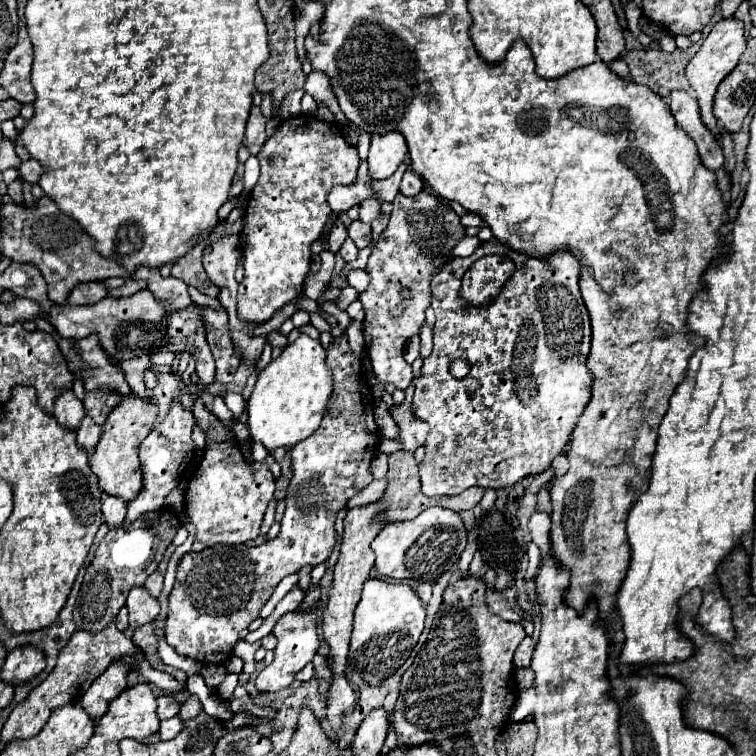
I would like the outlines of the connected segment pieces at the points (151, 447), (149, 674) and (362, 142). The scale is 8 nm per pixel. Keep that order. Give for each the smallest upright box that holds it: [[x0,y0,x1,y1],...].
[[126,401,196,525],[136,661,182,693],[347,121,370,160]]

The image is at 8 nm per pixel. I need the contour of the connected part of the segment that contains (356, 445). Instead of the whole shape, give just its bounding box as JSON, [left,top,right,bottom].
[166,333,378,663]

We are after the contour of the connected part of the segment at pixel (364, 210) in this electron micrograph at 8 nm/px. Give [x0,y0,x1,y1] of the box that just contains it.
[360,199,380,223]

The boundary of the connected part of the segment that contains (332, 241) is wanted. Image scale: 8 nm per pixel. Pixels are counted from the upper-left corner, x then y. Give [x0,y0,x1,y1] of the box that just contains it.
[328,219,348,253]

